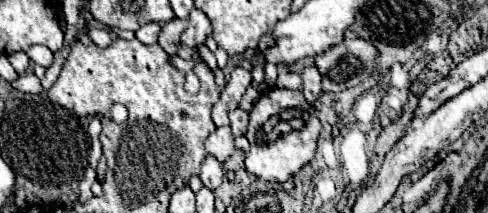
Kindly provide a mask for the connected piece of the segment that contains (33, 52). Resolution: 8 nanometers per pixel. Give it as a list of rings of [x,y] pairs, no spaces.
[[[34,44],[34,46],[30,46],[28,50],[26,50],[26,54],[28,54],[28,58],[30,60],[34,60],[36,64],[40,64],[40,66],[50,66],[52,64],[52,58],[54,58],[54,54],[46,48],[46,46],[40,46],[40,44]]]

